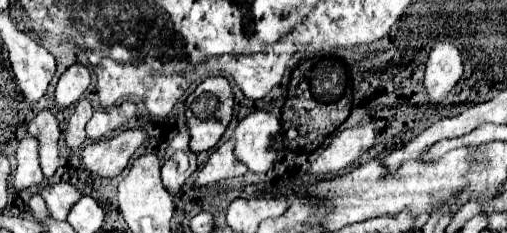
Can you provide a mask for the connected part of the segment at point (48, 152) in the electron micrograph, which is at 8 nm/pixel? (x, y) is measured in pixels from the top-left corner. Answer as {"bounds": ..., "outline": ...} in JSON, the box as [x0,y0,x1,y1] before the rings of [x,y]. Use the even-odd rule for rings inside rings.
{"bounds":[28,109,60,177],"outline":[[[40,109],[34,119],[28,125],[28,133],[34,135],[40,141],[40,165],[44,171],[44,177],[52,177],[54,171],[60,165],[58,157],[58,139],[60,139],[60,127],[58,119],[50,109]]]}

